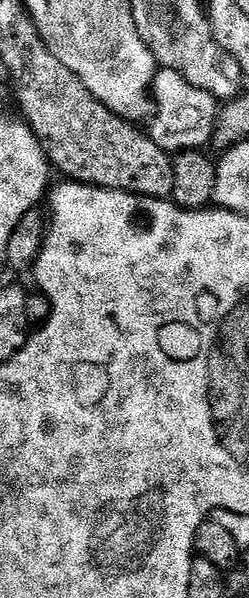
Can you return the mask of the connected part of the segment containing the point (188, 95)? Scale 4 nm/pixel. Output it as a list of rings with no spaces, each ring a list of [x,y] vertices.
[[[162,67],[151,89],[154,109],[147,124],[147,134],[167,153],[192,152],[204,149],[212,141],[216,128],[219,100],[207,90],[193,86],[181,73]]]

